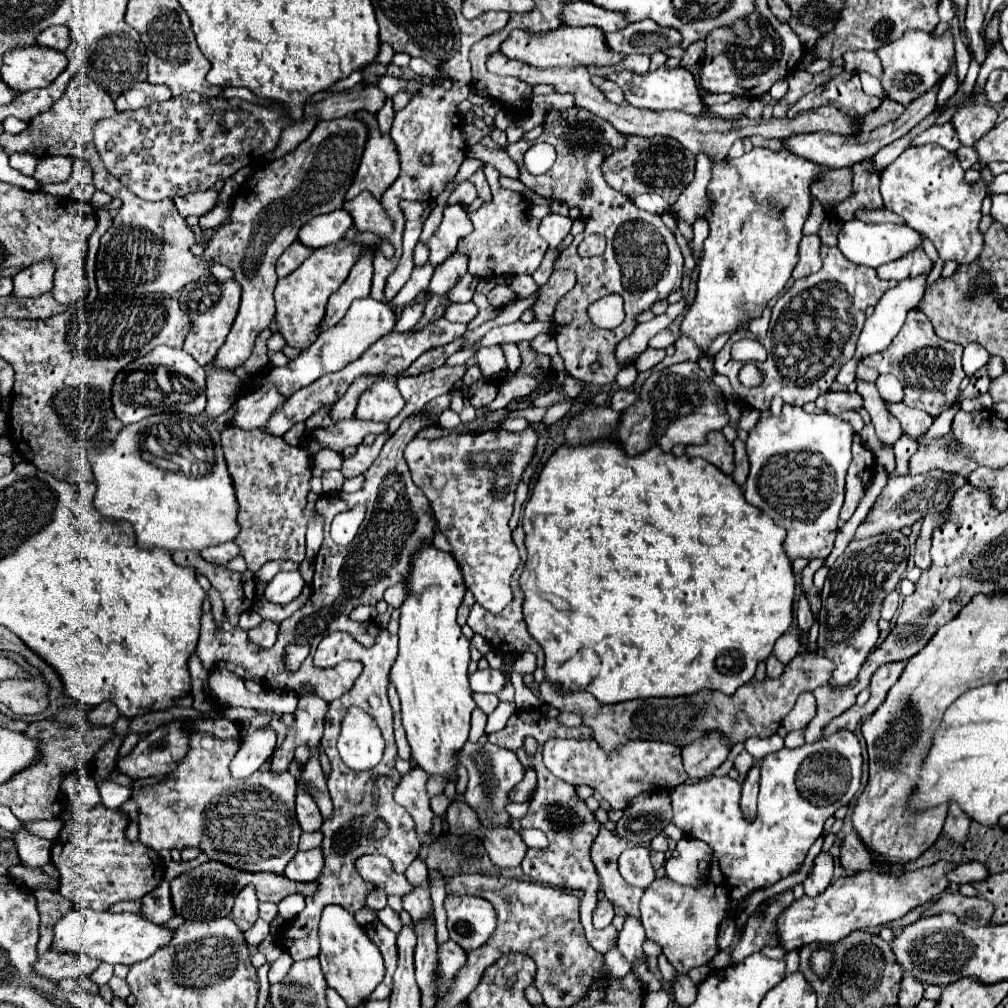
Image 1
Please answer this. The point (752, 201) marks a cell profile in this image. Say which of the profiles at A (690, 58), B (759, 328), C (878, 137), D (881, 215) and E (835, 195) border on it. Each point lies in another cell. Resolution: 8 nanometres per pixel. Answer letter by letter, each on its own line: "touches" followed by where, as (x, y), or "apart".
A: apart
B: touches (759, 317)
C: touches (802, 156)
D: apart
E: touches (816, 181)

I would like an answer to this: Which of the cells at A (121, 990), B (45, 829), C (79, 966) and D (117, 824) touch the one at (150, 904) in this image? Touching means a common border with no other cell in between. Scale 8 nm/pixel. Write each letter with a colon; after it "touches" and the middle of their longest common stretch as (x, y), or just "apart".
A: apart
B: apart
C: apart
D: touches (152, 890)

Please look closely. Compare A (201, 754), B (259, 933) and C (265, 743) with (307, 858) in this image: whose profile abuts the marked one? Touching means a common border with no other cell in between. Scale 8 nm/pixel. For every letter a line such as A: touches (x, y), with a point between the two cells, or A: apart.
A: touches (288, 862)
B: apart
C: apart

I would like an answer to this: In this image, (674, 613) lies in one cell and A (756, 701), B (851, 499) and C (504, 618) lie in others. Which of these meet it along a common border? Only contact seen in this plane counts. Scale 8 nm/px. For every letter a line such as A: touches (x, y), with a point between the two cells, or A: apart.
A: touches (645, 697)
B: apart
C: touches (523, 597)

